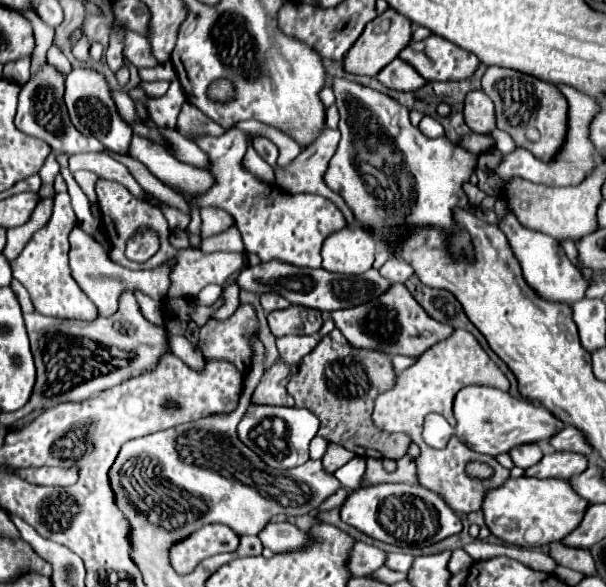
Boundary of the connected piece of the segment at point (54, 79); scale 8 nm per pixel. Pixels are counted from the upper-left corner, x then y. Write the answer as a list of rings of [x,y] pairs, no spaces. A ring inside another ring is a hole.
[[[46,66],[38,76],[30,78],[22,86],[20,98],[18,98],[16,126],[18,126],[18,130],[48,142],[56,154],[72,156],[78,152],[88,152],[88,150],[98,152],[104,148],[97,138],[86,138],[72,126],[72,122],[68,118],[66,104],[64,104],[64,78],[52,66]]]

